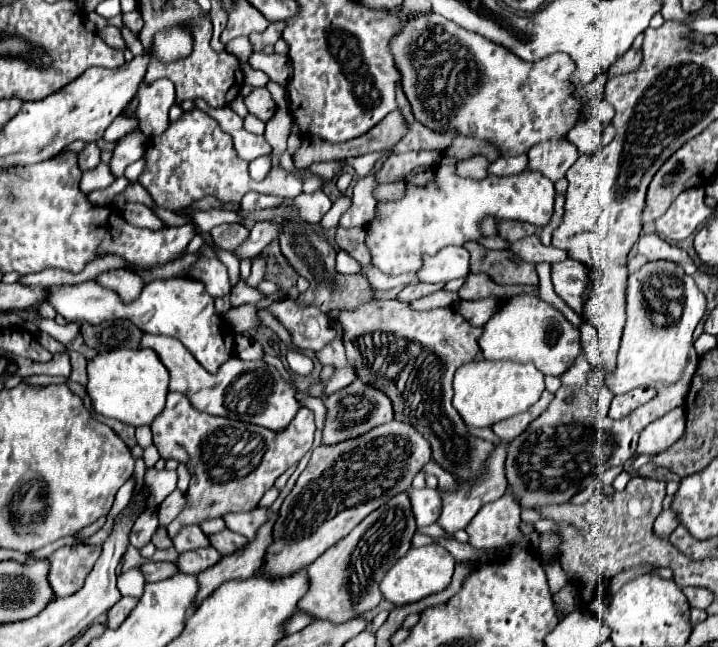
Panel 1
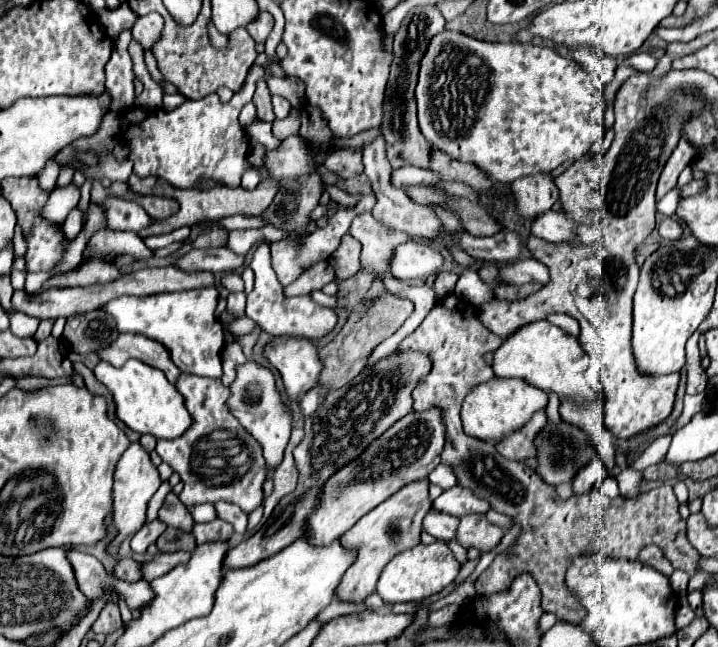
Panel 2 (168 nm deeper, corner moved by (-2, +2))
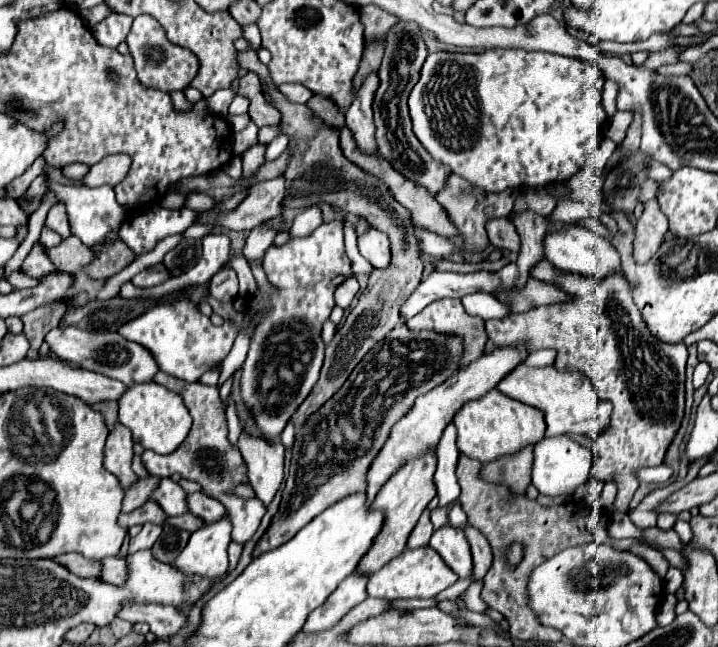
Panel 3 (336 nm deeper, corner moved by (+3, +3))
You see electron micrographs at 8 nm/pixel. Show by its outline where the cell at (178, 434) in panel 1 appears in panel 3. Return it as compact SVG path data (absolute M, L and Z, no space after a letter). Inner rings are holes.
M158 372L158 376L154 376L154 382L162 384L164 388L176 392L182 396L186 408L190 410L190 416L194 418L192 430L188 432L186 440L182 442L182 446L178 446L174 450L174 454L170 456L158 456L156 452L144 450L142 460L148 468L150 474L156 476L172 476L172 474L180 474L182 478L188 478L196 484L202 486L202 492L220 500L226 510L230 512L230 520L232 520L232 538L240 544L244 544L254 530L260 524L260 518L264 516L264 504L256 498L252 500L244 500L238 494L234 494L234 490L244 484L244 478L248 476L248 468L246 462L240 454L240 450L228 440L228 420L226 420L226 408L224 402L220 398L220 390L216 386L206 386L200 382L184 382L184 380L176 380L174 376L166 376L164 372Z

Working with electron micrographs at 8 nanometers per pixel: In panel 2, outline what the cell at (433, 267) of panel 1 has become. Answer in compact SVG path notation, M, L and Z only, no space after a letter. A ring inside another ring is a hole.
M407 241L395 247L395 255L389 261L389 271L393 273L395 279L401 281L429 277L433 273L439 273L441 267L443 267L443 257L437 251L417 241Z

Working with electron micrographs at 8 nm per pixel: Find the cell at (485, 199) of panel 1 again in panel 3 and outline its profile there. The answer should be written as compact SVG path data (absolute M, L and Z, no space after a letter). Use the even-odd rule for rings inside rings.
M568 224L566 228L560 228L556 232L548 232L546 234L546 258L562 270L594 276L598 280L612 274L612 272L620 272L618 250L612 246L612 242L598 236L596 232L588 230L586 226L580 226L580 224Z

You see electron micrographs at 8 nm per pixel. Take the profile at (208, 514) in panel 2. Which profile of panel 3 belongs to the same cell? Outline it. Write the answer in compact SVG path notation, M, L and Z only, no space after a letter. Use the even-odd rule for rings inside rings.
M162 478L160 486L154 490L154 494L150 498L156 500L168 516L180 516L180 514L188 512L186 492L176 482L172 482L170 478Z

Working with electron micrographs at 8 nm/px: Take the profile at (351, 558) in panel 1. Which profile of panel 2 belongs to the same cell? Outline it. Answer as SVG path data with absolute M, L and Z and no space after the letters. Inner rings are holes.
M421 479L421 481L413 481L413 483L405 485L395 495L391 495L387 501L383 501L381 505L371 509L367 515L363 515L361 521L355 523L341 537L343 545L355 547L359 553L357 553L355 565L351 565L351 569L347 569L347 573L343 575L343 581L339 583L337 597L341 601L357 601L357 603L365 601L365 597L369 593L373 593L375 583L381 575L381 569L397 553L419 545L419 533L423 529L423 517L429 513L429 509L431 509L429 481Z

